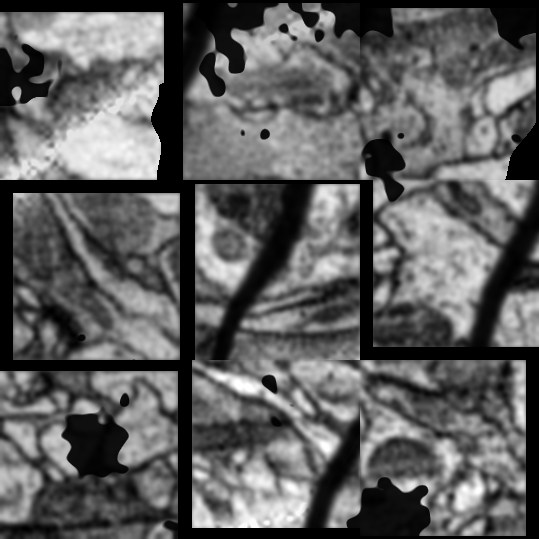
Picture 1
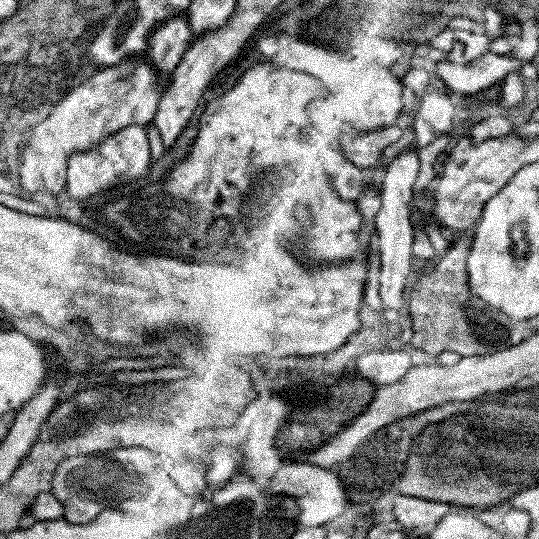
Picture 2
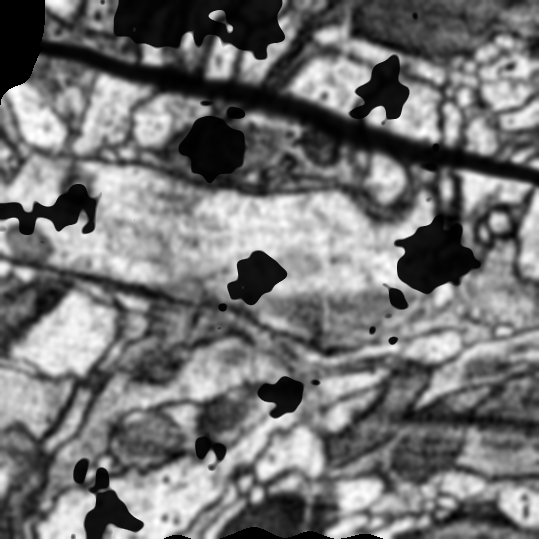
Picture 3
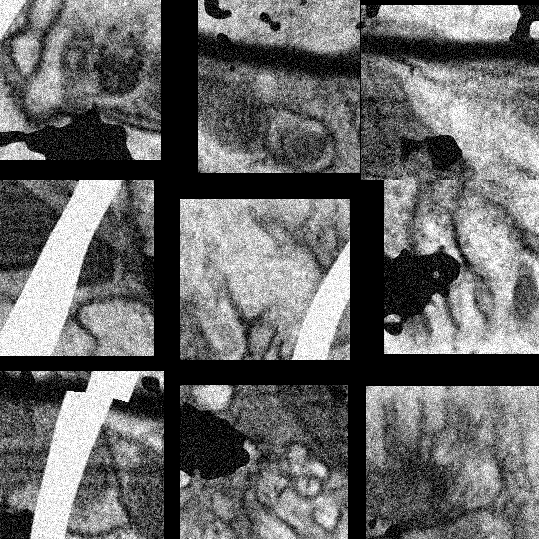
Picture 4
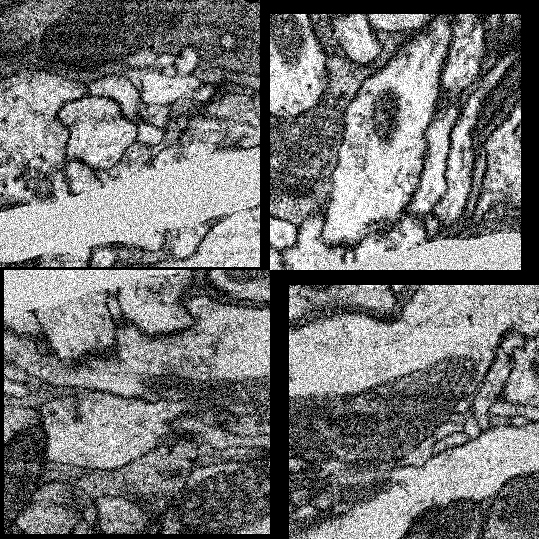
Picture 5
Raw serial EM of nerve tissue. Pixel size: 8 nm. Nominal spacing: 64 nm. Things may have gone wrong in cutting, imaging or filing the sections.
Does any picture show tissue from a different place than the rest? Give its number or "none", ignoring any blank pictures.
none

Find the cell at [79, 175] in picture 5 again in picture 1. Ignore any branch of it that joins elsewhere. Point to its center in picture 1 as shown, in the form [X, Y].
[382, 262]

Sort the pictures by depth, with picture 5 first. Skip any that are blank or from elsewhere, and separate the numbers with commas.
5, 4, 3, 2, 1

